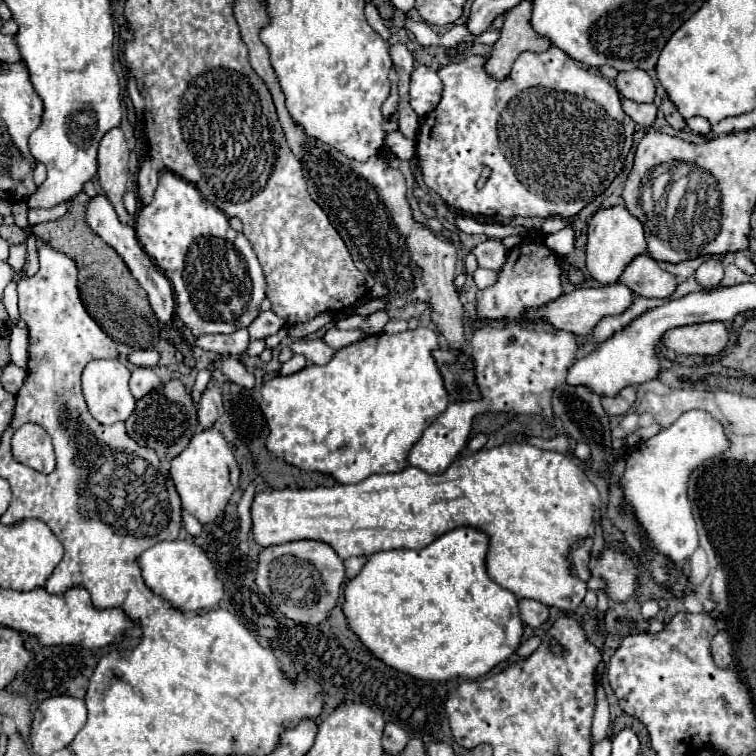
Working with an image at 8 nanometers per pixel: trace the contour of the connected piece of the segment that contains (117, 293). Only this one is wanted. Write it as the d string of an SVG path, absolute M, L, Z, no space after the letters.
M85 191L77 193L71 199L71 211L59 219L49 223L39 223L27 227L37 239L45 241L53 249L65 253L77 263L78 287L81 301L87 313L97 321L97 325L117 343L125 343L133 349L149 349L159 343L157 317L147 301L147 293L139 287L137 279L129 273L123 259L117 255L113 247L109 247L103 239L99 239L85 223L85 207L89 195Z

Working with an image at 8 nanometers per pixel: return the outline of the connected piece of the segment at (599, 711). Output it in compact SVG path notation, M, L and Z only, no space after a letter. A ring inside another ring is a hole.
M597 681L597 705L595 705L595 717L593 717L593 729L591 729L591 741L597 743L607 737L609 731L609 703L605 697L605 687L601 681Z

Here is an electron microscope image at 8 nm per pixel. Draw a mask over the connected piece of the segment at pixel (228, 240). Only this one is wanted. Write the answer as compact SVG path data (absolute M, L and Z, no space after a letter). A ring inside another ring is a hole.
M171 171L163 173L153 203L143 207L137 215L135 231L145 253L155 261L157 269L163 271L171 281L173 295L177 301L175 313L193 331L195 337L209 333L233 333L239 327L249 327L251 321L259 315L267 283L253 249L243 233L231 229L229 217L213 203L203 199L193 183L187 183Z

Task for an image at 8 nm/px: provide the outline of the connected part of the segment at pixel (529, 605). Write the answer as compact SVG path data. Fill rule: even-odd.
M519 599L519 617L527 627L539 627L549 617L549 607L533 601L533 599Z

